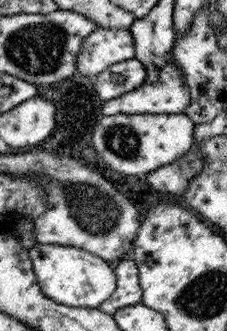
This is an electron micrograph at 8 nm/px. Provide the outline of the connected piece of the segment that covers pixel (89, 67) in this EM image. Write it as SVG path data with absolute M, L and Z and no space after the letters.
M98 27L82 40L82 48L76 56L76 71L82 76L96 76L108 66L130 58L134 59L134 39L130 27Z

